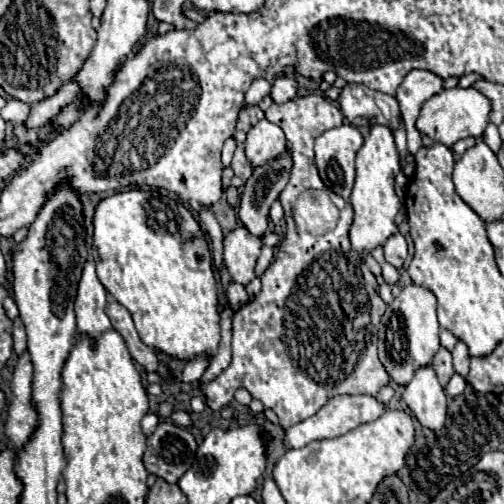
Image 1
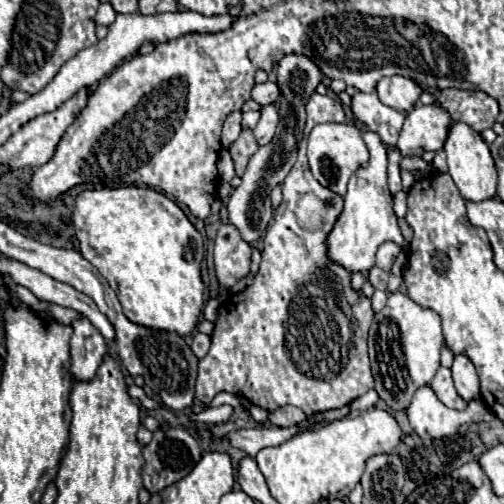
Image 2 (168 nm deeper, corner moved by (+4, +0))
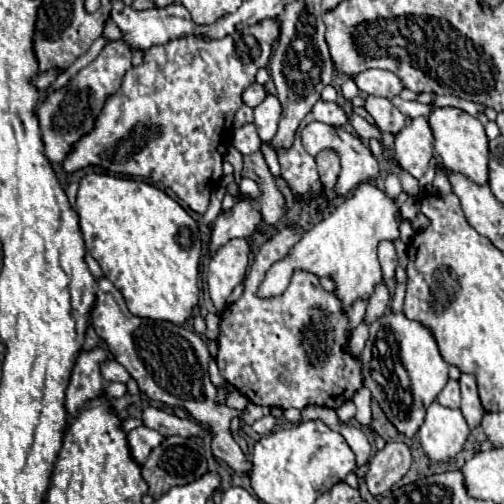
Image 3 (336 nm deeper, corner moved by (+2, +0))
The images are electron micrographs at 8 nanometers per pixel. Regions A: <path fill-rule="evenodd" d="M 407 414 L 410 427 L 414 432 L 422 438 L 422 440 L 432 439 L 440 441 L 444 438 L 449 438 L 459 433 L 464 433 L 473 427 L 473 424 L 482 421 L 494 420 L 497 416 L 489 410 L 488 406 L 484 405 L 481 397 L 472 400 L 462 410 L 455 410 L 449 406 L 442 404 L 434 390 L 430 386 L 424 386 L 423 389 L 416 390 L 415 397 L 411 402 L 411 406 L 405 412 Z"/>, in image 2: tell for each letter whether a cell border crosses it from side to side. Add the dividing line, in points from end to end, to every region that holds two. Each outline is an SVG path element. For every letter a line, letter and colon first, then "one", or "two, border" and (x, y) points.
A: one

